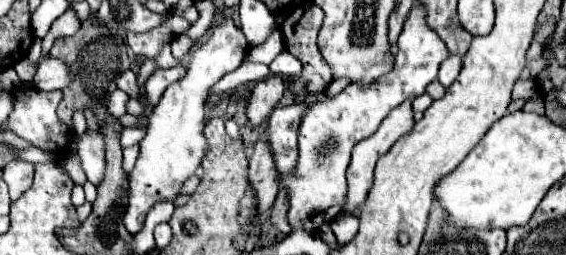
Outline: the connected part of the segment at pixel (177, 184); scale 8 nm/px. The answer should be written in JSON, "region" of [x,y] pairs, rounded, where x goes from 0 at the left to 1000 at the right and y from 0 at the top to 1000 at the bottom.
{"region":[[[406,71],[392,78],[382,110],[371,118],[371,133],[357,165],[346,165],[346,180],[336,196],[336,243],[332,243],[332,267],[329,267],[329,298],[322,314],[307,322],[304,337],[297,337],[286,392],[283,392],[283,408],[269,431],[269,447],[261,463],[261,494],[258,494],[258,533],[247,557],[247,604],[244,604],[240,651],[230,675],[226,808],[223,808],[223,831],[219,831],[219,886],[233,925],[251,902],[261,824],[279,784],[307,784],[322,753],[325,714],[332,698],[339,698],[343,675],[350,667],[360,604],[367,596],[367,549],[360,533],[360,408],[364,408],[364,384],[371,369],[371,345],[396,290],[417,275],[428,251],[428,227],[435,220],[435,196],[438,196],[438,173],[435,173],[435,149],[431,149],[428,118],[417,110]]]}

